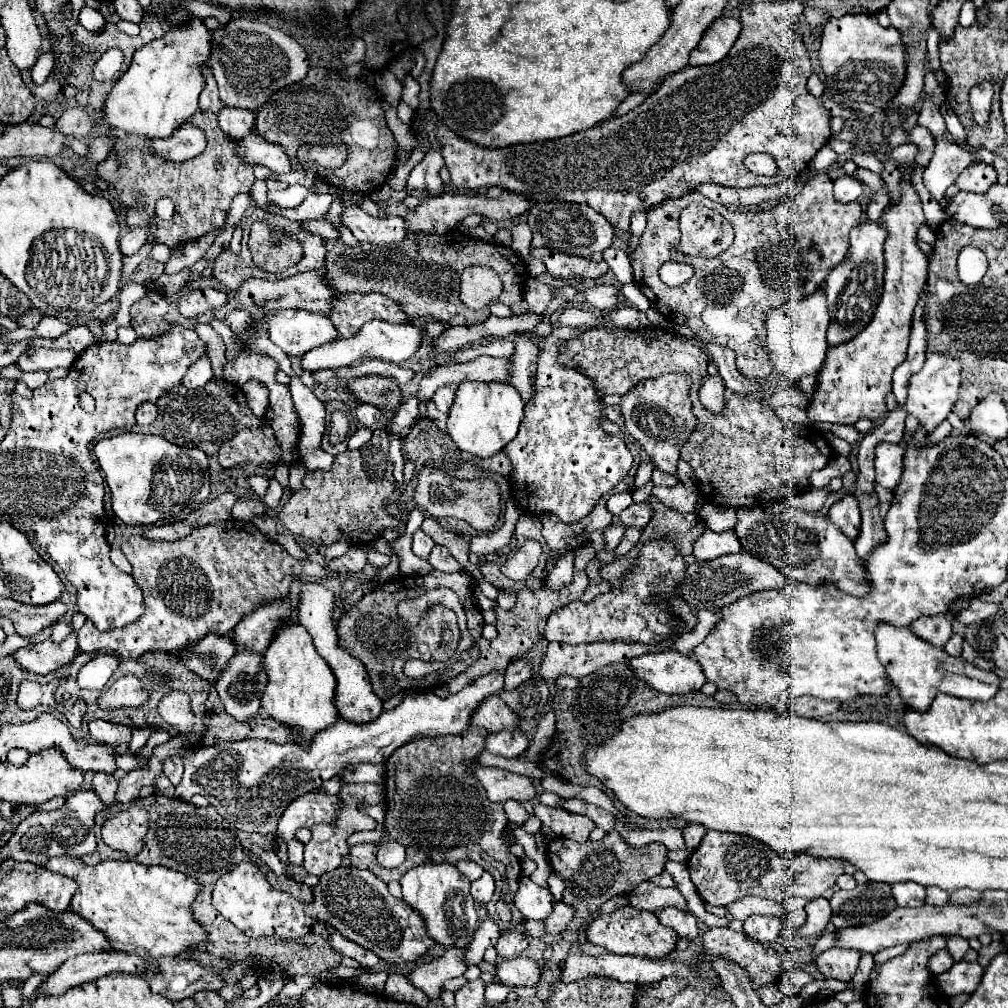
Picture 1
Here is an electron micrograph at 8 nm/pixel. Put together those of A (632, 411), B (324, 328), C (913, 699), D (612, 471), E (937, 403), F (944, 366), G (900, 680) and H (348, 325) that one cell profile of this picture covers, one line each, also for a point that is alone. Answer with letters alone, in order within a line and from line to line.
A
B
C G
D
E F
H

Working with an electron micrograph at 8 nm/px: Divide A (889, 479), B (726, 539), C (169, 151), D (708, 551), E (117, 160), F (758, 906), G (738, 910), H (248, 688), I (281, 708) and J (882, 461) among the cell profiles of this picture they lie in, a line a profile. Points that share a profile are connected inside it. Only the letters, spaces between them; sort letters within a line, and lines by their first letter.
A J
B D
C
E
F G
H
I

